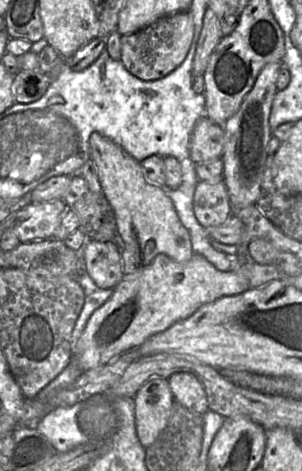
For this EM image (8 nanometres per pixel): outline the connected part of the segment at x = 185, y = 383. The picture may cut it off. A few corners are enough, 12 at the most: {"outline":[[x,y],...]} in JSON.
{"outline":[[175,373],[168,382],[174,400],[203,415],[205,389],[193,373]]}

